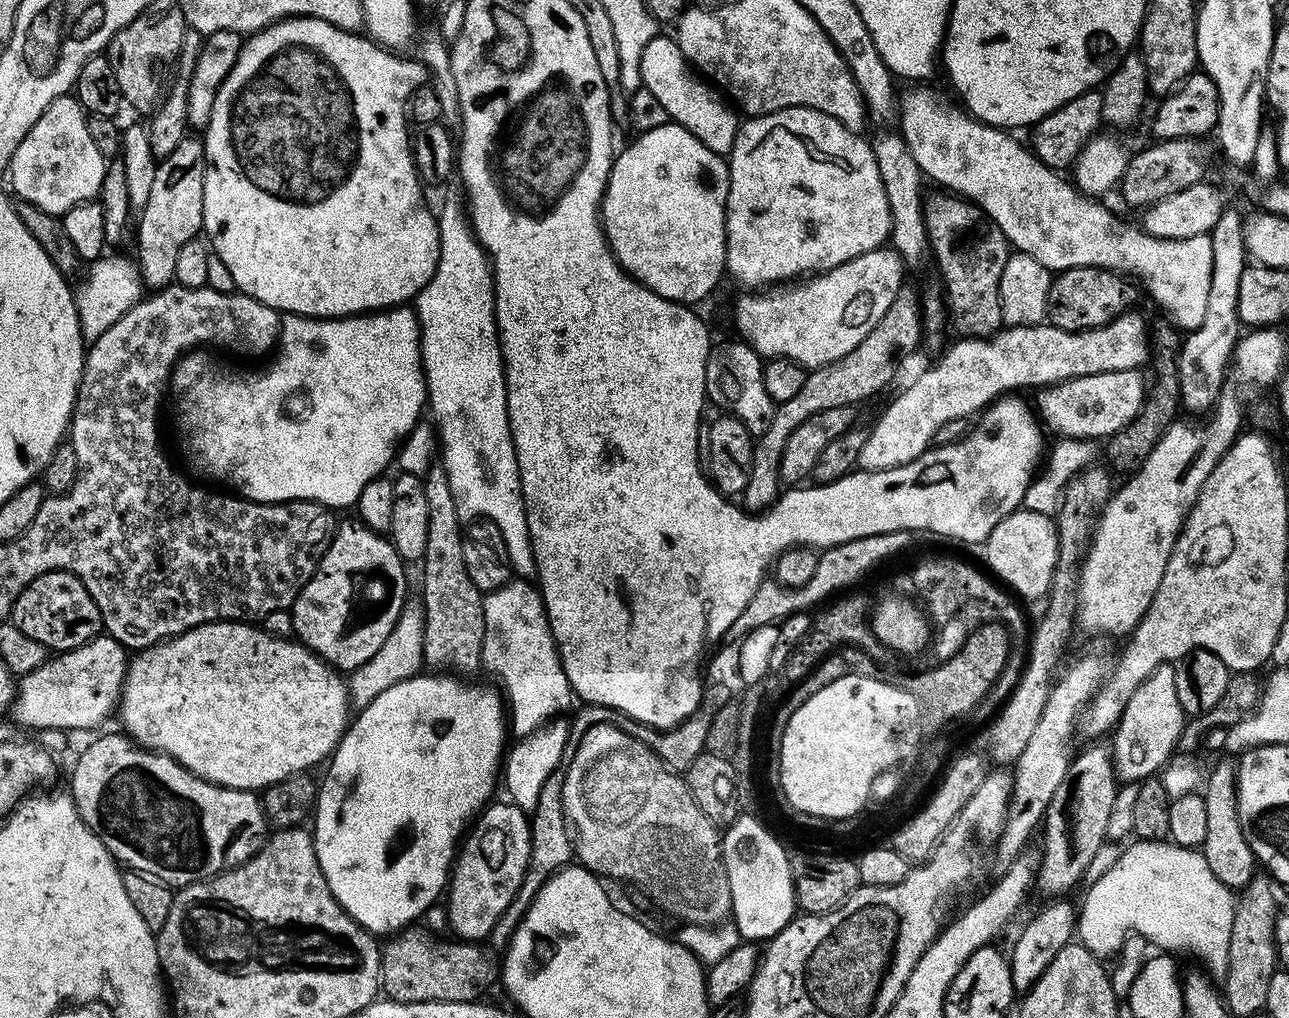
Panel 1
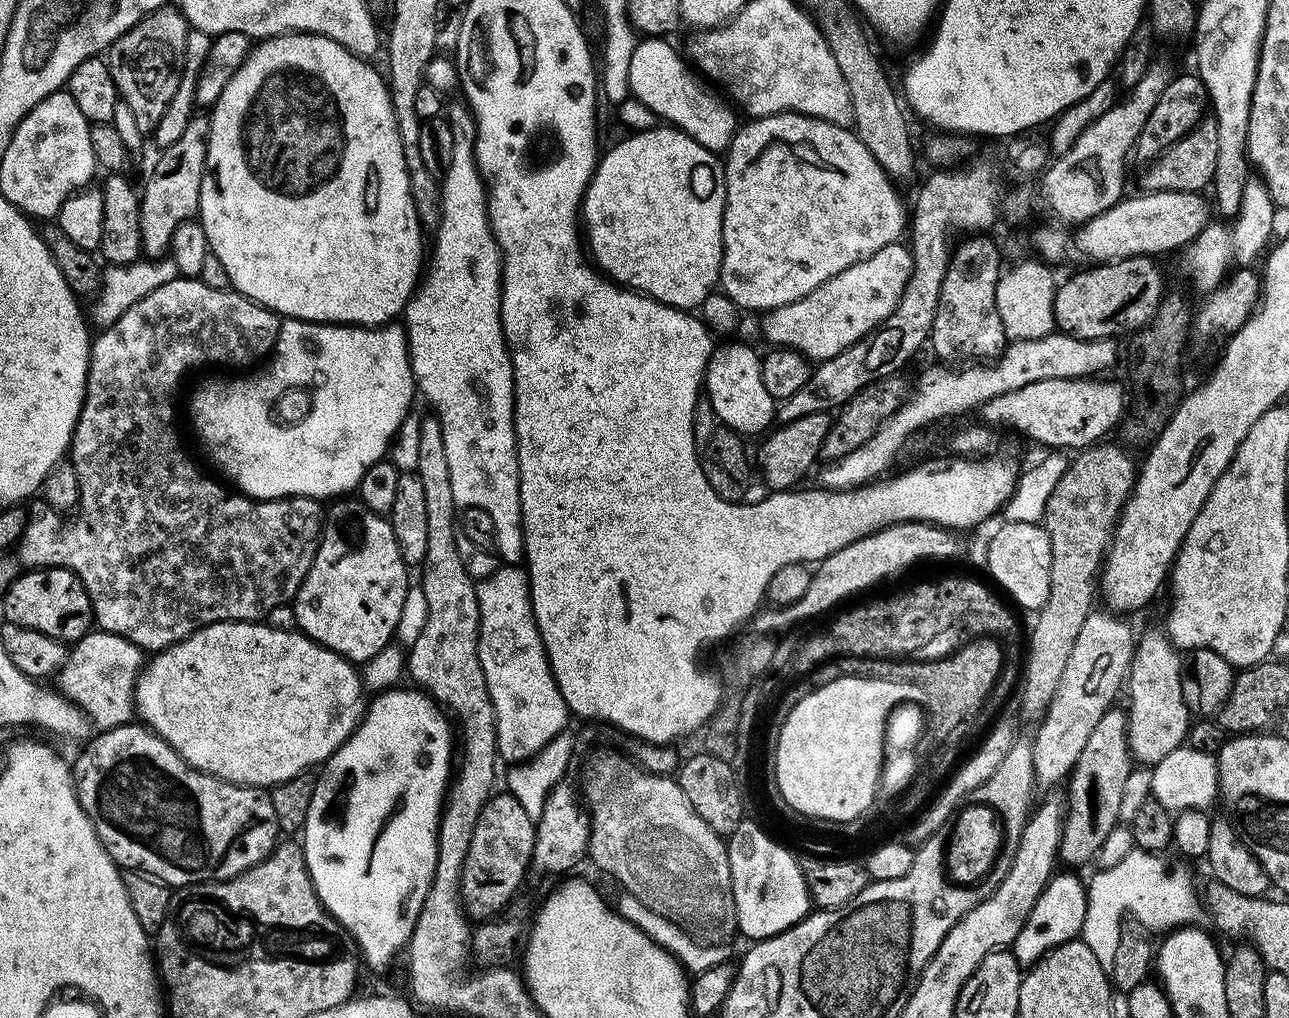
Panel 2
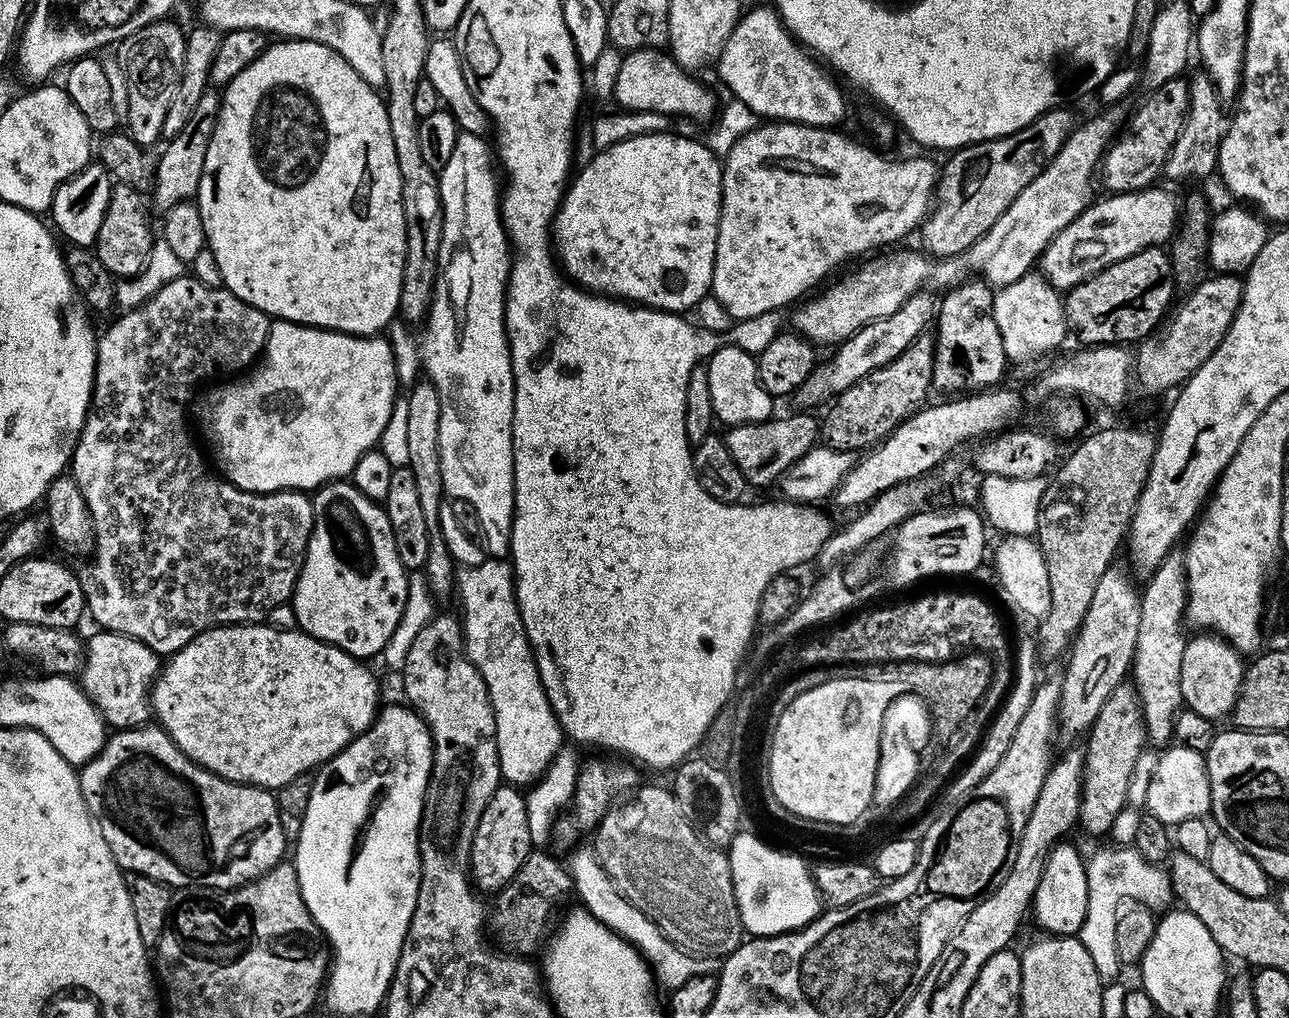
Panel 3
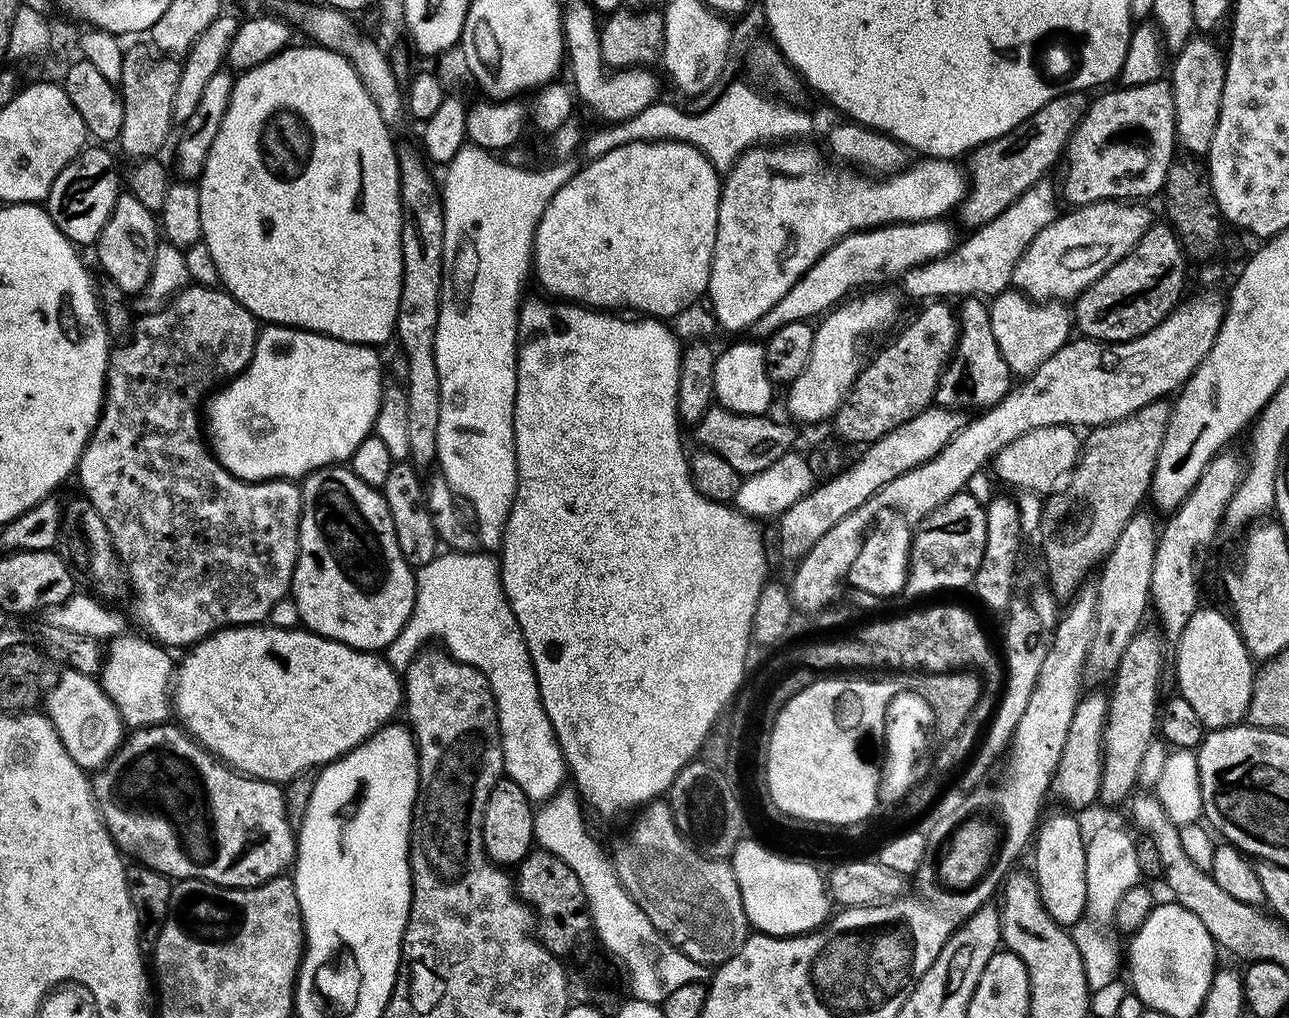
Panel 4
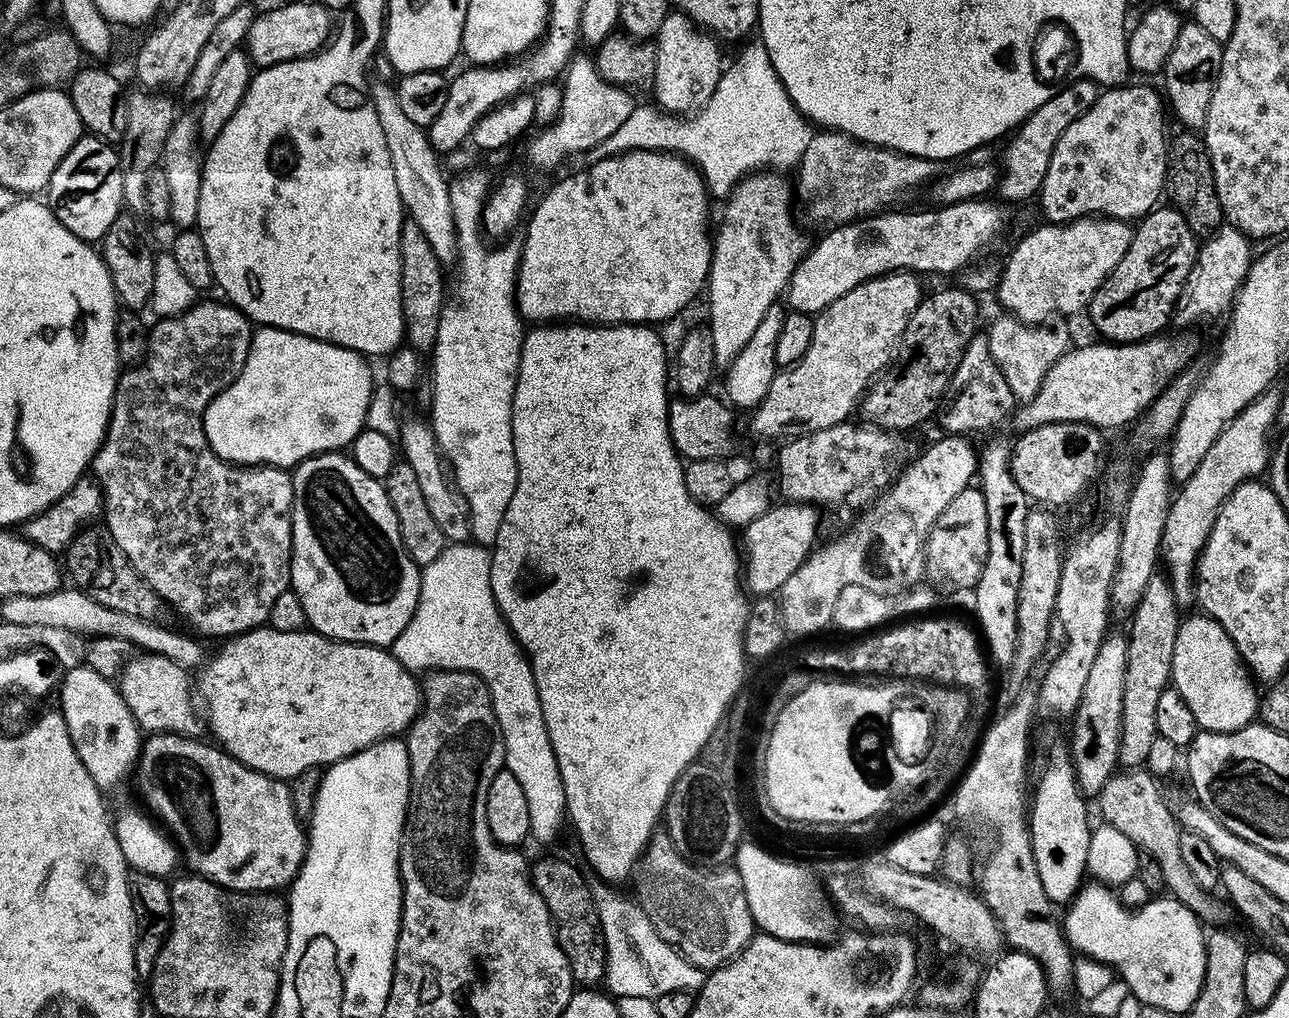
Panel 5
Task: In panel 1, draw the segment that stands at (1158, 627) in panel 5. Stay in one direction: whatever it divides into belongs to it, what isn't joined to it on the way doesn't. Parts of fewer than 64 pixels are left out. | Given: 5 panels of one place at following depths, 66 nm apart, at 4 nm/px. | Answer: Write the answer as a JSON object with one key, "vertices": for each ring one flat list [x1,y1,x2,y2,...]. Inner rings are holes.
{"vertices":[[1096,742,1093,748,1073,755,1066,778,1054,794,1048,807,1048,814,1042,821,1044,848,1039,849,1040,868,1036,872,1035,891,1041,892,1044,898,1064,898,1068,891,1084,880,1086,866,1098,850,1108,840,1107,827,1110,812,1114,807,1118,777,1112,767,1112,754,1103,743]]}

